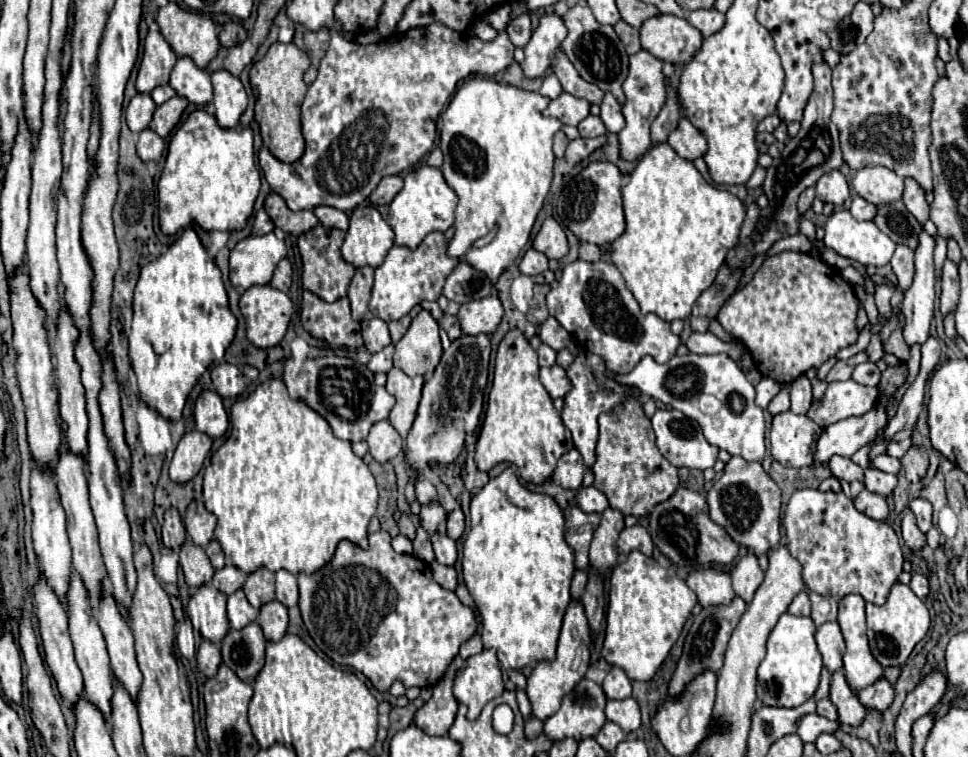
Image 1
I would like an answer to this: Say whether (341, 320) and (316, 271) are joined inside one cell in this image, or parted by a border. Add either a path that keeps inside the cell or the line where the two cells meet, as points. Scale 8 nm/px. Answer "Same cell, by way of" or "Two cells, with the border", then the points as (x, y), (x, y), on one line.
Two cells, with the border (303, 289), (312, 291), (315, 295), (329, 303), (347, 296)

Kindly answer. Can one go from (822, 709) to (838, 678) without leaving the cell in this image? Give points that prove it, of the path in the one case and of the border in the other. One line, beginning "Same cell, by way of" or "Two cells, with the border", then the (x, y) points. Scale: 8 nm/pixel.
Two cells, with the border (828, 698), (833, 702), (833, 705), (837, 708), (838, 721)

